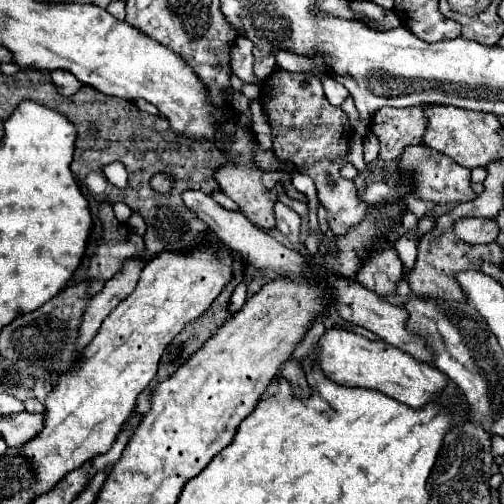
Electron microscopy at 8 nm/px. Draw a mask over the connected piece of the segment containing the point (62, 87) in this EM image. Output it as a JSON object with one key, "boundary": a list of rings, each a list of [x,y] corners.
{"boundary":[[[53,71],[51,77],[53,77],[53,83],[55,83],[57,91],[59,91],[61,95],[65,95],[65,97],[75,95],[75,93],[83,87],[83,85],[73,77],[73,73],[69,73],[69,71]]]}

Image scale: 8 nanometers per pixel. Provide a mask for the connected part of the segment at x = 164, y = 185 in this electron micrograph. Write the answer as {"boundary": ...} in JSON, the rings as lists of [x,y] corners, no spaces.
{"boundary":[[[155,175],[153,181],[151,181],[151,185],[159,193],[169,193],[169,189],[171,189],[171,177],[169,175]]]}

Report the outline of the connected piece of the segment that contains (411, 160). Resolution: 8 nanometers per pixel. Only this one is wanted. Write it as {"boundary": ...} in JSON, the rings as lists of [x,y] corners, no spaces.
{"boundary":[[[417,145],[417,147],[407,147],[405,153],[401,155],[401,169],[409,173],[415,193],[423,201],[433,201],[433,203],[465,203],[473,201],[477,195],[471,189],[471,171],[453,163],[451,157],[437,153],[435,149],[429,149],[427,145]]]}

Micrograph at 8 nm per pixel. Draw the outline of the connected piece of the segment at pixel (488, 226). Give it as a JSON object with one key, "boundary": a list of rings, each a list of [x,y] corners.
{"boundary":[[[461,219],[455,223],[455,235],[465,243],[493,243],[499,235],[499,225],[495,219]]]}

